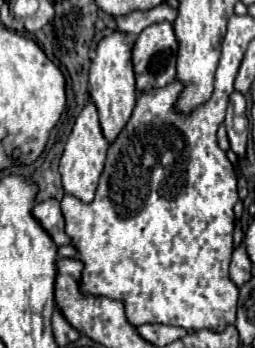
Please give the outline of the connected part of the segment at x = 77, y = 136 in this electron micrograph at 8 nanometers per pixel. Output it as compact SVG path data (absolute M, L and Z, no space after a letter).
M88 99L84 109L80 111L78 119L74 121L72 133L66 141L66 147L64 147L64 153L62 153L62 159L60 159L60 175L62 175L62 185L64 185L66 193L78 197L84 203L90 203L94 199L94 191L96 191L100 173L104 169L106 149L108 149L108 141L102 135L96 105Z

